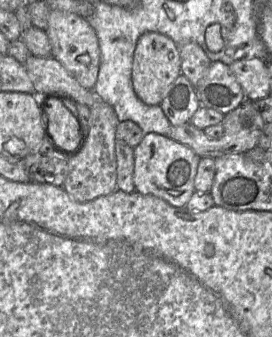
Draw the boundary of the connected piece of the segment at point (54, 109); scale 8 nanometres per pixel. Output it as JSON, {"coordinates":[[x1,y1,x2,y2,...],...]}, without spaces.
{"coordinates":[[57,99,45,103,49,131,55,142,66,149,73,149,78,142,78,127,66,107]]}

